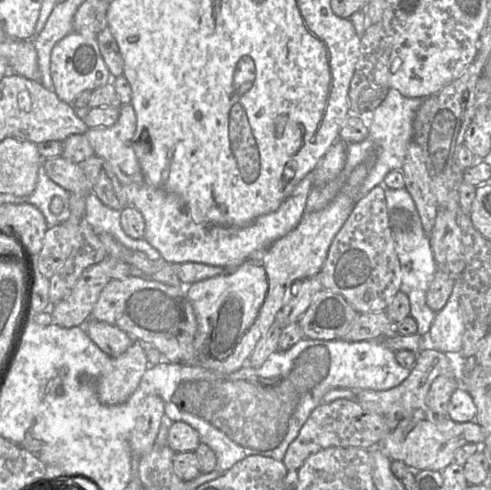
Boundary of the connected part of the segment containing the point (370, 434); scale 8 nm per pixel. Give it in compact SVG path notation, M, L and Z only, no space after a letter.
M337 399L321 403L311 412L297 438L289 445L282 463L287 470L297 470L309 456L327 448L380 446L386 433L385 418L363 408L357 400Z

